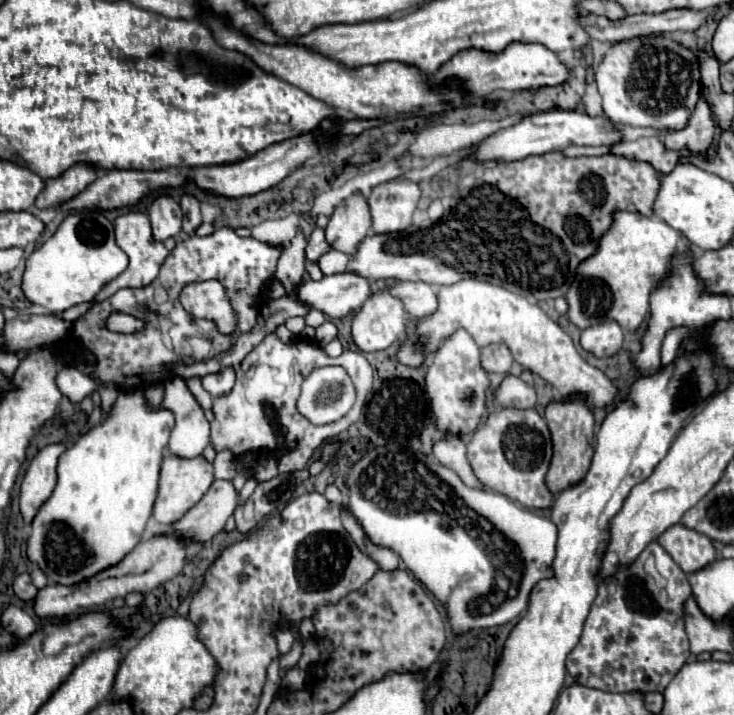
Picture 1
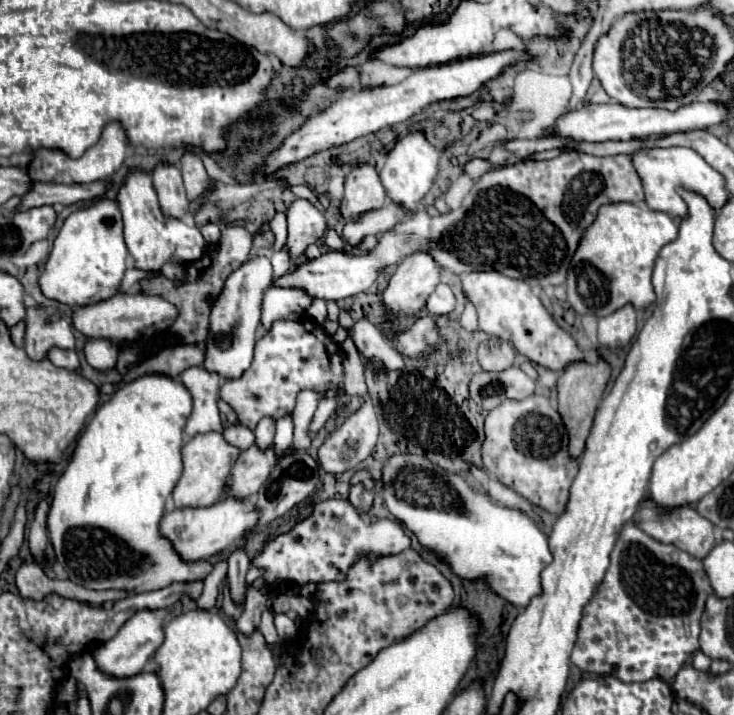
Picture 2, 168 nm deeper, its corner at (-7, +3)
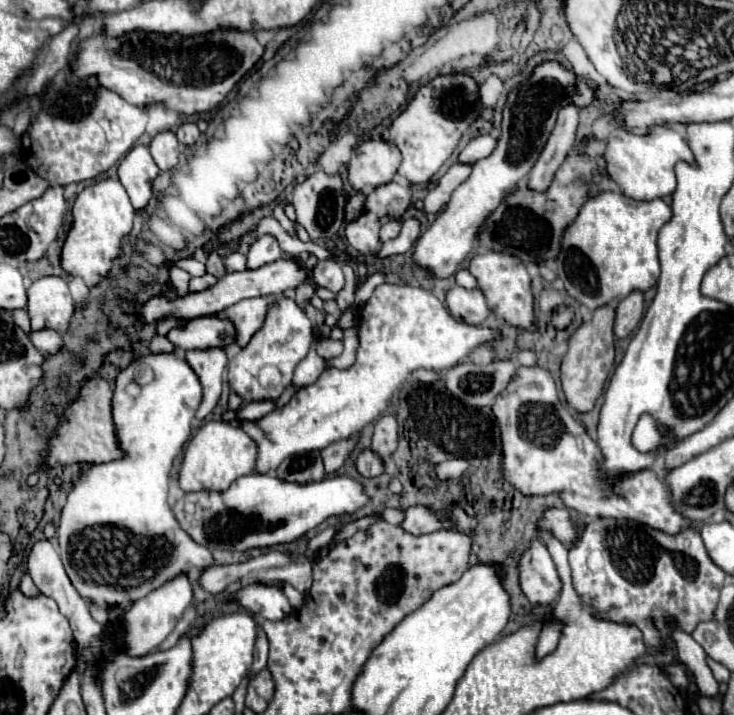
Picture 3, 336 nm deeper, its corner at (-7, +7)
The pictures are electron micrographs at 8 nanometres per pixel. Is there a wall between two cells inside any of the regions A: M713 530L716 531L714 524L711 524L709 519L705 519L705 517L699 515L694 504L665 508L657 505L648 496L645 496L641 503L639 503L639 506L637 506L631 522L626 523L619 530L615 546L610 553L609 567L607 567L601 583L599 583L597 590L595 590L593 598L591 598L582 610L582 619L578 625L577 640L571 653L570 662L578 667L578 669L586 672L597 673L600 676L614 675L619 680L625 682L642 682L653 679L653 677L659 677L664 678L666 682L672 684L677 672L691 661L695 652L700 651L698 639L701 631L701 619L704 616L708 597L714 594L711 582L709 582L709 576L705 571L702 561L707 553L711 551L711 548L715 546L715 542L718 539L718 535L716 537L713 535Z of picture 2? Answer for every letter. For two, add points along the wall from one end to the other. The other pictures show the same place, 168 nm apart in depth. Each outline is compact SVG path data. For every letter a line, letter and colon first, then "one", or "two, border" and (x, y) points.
A: two, border (631, 522), (661, 542), (671, 543), (702, 559)

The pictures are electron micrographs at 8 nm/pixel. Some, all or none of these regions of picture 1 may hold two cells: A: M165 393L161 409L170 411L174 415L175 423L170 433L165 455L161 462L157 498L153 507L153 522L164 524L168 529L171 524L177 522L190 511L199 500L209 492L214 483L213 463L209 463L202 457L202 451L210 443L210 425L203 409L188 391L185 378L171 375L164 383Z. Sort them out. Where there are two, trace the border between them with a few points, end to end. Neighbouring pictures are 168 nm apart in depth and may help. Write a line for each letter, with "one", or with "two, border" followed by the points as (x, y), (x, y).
A: two, border (166, 452), (183, 459), (191, 459), (200, 455)

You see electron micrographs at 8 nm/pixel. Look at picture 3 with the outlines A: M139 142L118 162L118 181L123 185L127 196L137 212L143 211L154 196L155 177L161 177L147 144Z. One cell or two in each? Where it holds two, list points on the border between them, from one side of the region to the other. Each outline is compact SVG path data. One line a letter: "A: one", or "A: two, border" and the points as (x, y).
A: one

